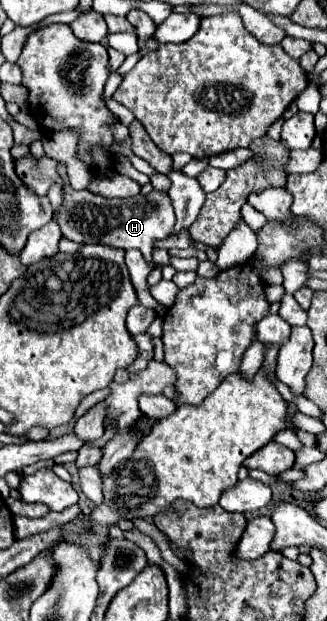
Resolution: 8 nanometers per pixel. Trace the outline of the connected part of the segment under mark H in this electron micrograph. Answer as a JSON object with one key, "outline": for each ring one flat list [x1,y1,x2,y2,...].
{"outline":[[64,189,62,205,54,213,62,237,76,243,100,243,114,249,138,249,144,259,150,259,152,243,166,239,174,227,174,211,166,193,152,191,150,195,136,195,130,199,104,199,90,191]]}

